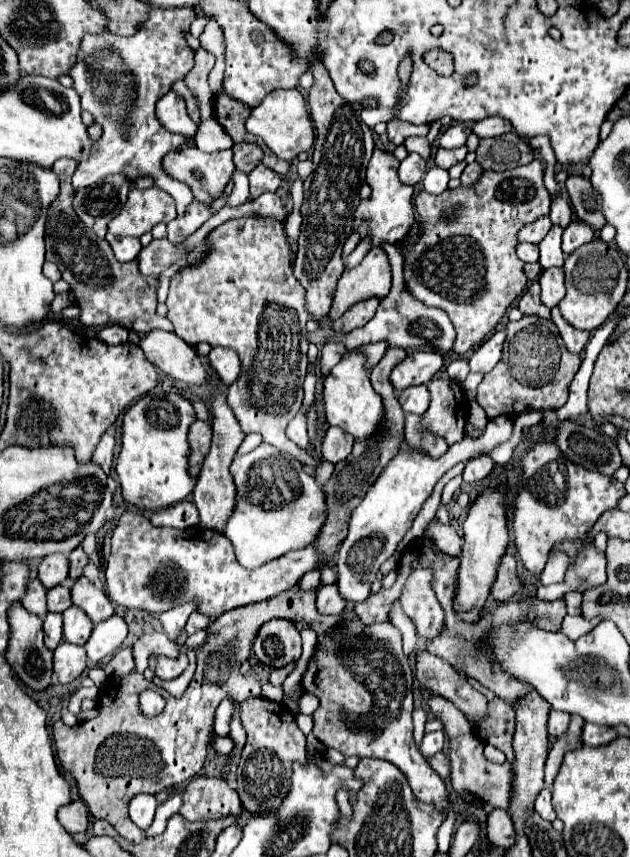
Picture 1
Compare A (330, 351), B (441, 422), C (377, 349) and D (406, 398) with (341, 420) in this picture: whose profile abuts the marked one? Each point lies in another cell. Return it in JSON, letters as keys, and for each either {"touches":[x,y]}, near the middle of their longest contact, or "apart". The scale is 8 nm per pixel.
{"A":{"touches":[336,363]},"B":"apart","C":{"touches":[366,358]},"D":"apart"}

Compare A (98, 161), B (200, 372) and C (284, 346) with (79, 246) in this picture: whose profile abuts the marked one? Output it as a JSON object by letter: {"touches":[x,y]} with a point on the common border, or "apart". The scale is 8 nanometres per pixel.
{"A":{"touches":[72,177]},"B":{"touches":[156,329]},"C":{"touches":[171,323]}}

